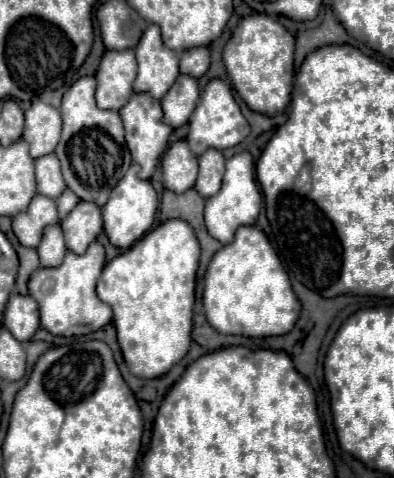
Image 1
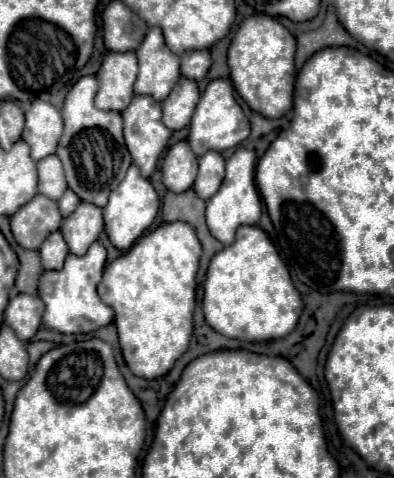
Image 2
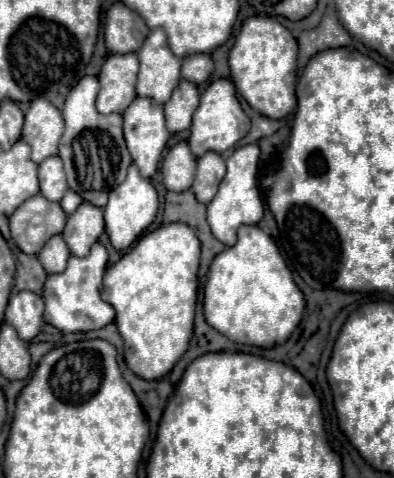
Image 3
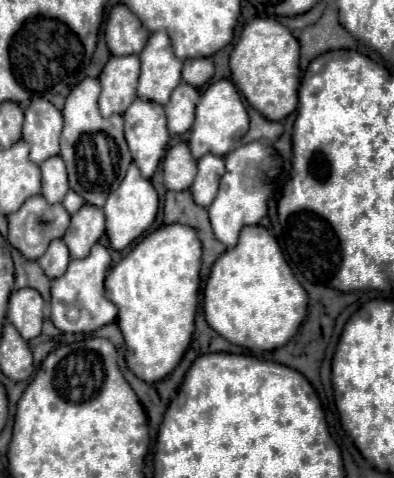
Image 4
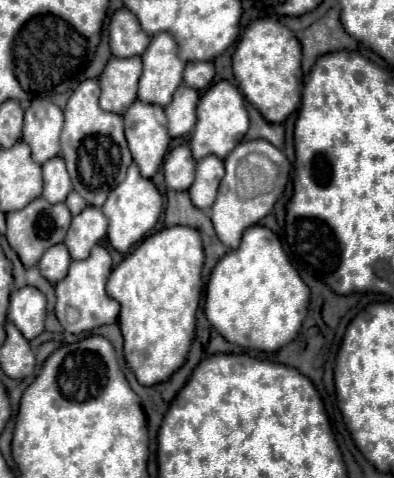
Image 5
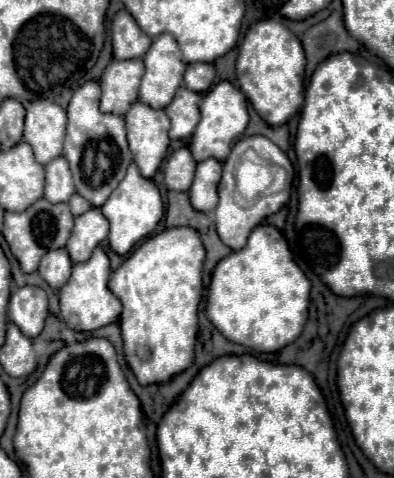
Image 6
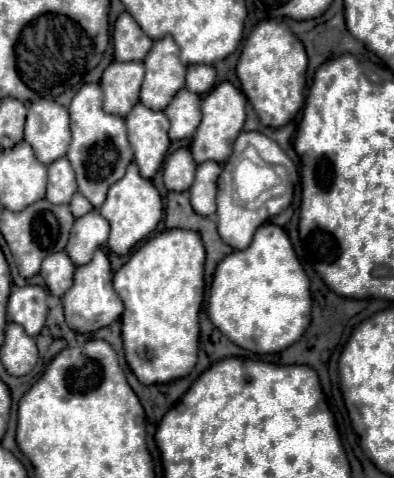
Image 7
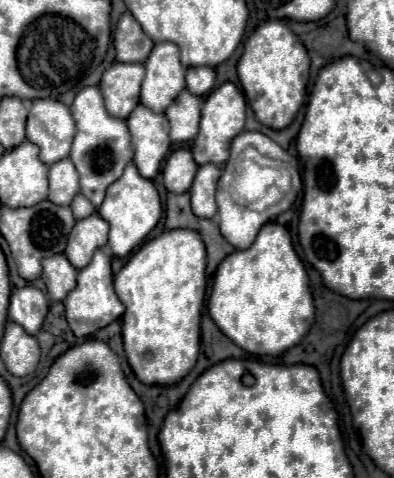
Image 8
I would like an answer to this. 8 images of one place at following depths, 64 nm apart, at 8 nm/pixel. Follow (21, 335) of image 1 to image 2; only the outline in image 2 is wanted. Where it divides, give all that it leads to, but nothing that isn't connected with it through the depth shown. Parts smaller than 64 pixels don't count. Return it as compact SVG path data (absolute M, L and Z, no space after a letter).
M16 294L10 298L4 310L4 322L16 332L18 340L28 342L40 328L42 312L44 312L44 302L38 296Z

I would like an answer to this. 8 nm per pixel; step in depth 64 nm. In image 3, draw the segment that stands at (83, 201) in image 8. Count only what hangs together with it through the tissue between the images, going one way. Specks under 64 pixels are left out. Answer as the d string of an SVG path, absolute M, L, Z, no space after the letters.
M68 190L68 192L64 194L64 198L60 200L60 206L64 208L66 214L72 214L80 204L82 204L80 196L76 196L76 192L72 192L72 190Z

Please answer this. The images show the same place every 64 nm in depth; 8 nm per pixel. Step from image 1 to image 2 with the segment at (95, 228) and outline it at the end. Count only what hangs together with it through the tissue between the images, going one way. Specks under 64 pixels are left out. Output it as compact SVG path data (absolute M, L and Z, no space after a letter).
M80 202L76 212L62 220L60 228L70 252L76 256L82 256L88 250L88 246L98 240L102 230L104 230L102 208L90 202Z

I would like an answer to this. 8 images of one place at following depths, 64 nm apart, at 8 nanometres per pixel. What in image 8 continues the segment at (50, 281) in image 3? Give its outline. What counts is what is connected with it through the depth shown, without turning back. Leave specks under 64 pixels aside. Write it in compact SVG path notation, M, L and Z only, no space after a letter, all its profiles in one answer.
M96 250L92 262L86 268L78 270L76 288L72 292L68 292L64 306L66 306L68 326L72 328L72 332L76 336L88 336L88 334L112 324L114 320L118 320L124 314L124 304L120 302L120 298L116 296L114 286L112 286L110 256L106 250Z

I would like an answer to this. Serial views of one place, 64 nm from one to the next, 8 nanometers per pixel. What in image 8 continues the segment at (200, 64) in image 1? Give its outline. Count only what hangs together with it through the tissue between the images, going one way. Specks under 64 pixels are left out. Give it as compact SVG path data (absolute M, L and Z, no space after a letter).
M192 66L192 68L188 68L188 74L186 74L186 88L188 88L188 92L192 92L196 96L206 96L212 90L214 80L216 80L214 68Z

